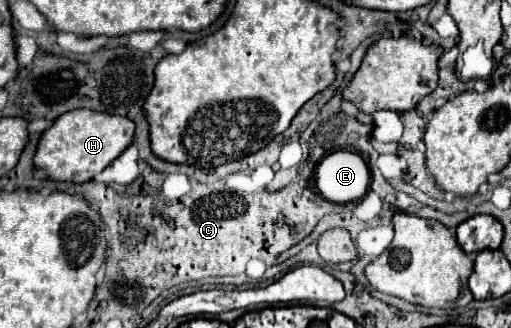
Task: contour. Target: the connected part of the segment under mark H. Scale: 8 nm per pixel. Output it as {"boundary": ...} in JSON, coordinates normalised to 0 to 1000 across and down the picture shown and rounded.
{"boundary":[[[145,332],[117,351],[106,381],[82,405],[67,503],[74,515],[90,515],[94,540],[106,552],[176,552],[258,442],[262,399],[266,381],[247,357],[188,345],[180,332]]]}

